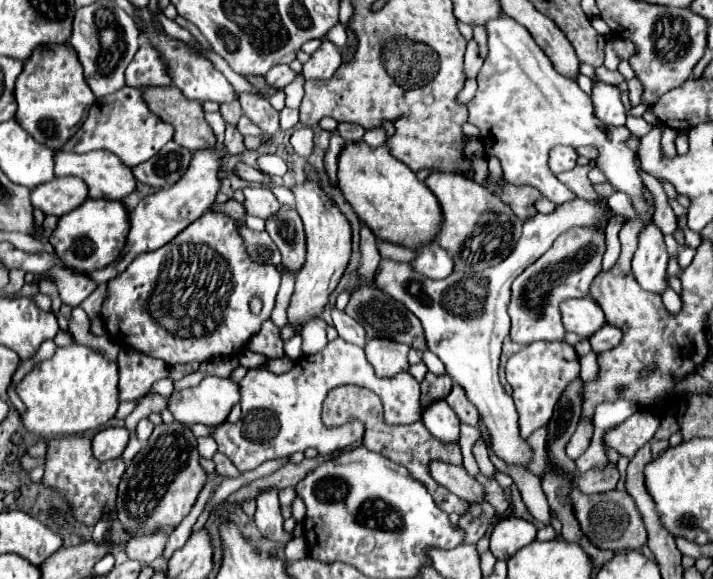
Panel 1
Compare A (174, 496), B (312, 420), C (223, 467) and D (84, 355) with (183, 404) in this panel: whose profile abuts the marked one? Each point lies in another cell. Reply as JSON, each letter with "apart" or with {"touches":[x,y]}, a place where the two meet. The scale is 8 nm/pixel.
{"A":{"touches":[180,422]},"B":{"touches":[239,392]},"C":"apart","D":"apart"}

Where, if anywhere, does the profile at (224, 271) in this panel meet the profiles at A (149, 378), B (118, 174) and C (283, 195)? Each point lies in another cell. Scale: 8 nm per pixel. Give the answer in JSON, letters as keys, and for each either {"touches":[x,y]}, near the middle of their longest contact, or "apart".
{"A":{"touches":[147,355]},"B":"apart","C":"apart"}

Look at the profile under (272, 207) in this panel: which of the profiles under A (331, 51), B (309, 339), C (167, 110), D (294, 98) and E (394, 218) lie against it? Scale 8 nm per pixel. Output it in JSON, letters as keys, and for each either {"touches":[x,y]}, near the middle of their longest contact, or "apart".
{"A":"apart","B":"apart","C":"apart","D":"apart","E":"apart"}

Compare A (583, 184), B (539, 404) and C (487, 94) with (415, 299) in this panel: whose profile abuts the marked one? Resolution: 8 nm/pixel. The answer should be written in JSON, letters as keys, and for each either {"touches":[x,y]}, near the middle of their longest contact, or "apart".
{"A":{"touches":[589,201]},"B":{"touches":[517,418]},"C":{"touches":[566,201]}}

